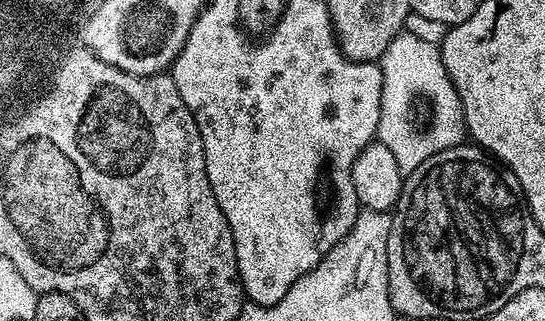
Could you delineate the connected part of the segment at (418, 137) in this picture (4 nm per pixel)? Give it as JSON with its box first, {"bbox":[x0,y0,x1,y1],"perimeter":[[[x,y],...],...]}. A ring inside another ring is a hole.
{"bbox":[376,31,467,175],"perimeter":[[[403,31],[391,41],[387,51],[380,59],[381,74],[383,75],[383,94],[380,99],[379,127],[377,128],[376,138],[383,143],[385,147],[390,148],[391,155],[399,163],[399,169],[403,175],[413,173],[419,163],[425,162],[431,155],[439,150],[447,150],[453,146],[462,144],[467,137],[465,127],[465,112],[459,99],[458,91],[451,83],[447,75],[446,68],[443,67],[443,61],[440,48],[429,44],[422,39],[415,37]],[[425,98],[431,103],[431,125],[427,131],[415,131],[411,119],[411,107],[413,101]]]}

